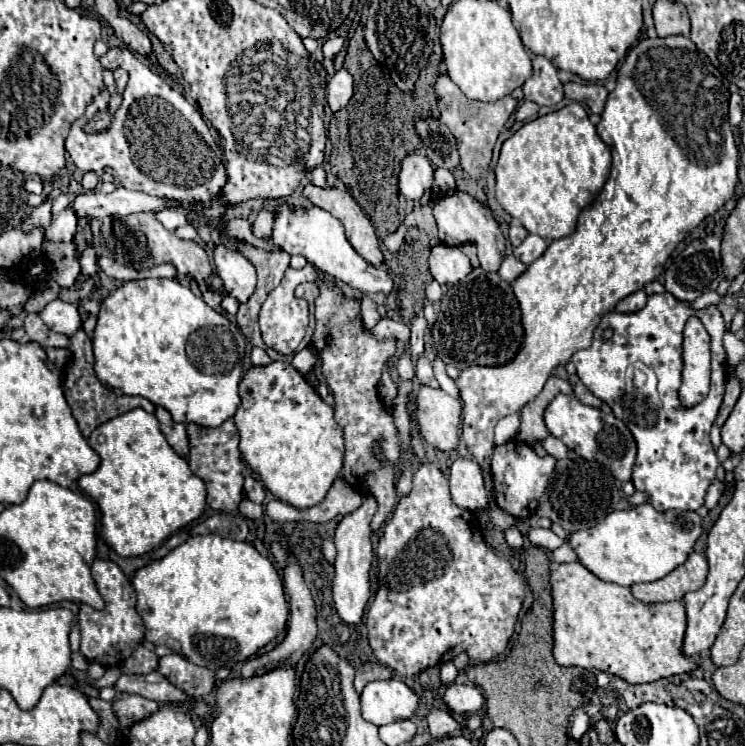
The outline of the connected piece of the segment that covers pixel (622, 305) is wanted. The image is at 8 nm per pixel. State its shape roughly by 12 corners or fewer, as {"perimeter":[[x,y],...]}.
{"perimeter":[[645,289],[621,299],[617,309],[621,313],[639,311],[647,303]]}

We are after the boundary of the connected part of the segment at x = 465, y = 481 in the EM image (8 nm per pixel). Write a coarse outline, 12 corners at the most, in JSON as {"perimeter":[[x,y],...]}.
{"perimeter":[[459,457],[449,473],[455,505],[467,511],[489,503],[481,467]]}

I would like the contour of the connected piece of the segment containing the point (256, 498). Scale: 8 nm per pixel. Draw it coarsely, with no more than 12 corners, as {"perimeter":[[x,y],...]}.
{"perimeter":[[245,477],[245,497],[263,503],[261,481]]}

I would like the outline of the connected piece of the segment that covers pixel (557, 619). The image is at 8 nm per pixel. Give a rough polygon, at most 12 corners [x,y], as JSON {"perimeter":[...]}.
{"perimeter":[[553,565],[553,657],[633,685],[689,673],[683,601]]}

